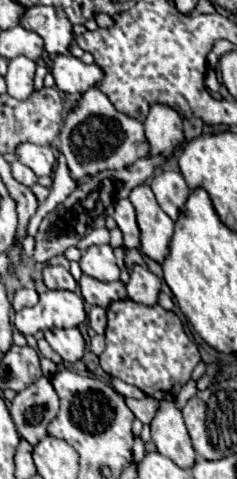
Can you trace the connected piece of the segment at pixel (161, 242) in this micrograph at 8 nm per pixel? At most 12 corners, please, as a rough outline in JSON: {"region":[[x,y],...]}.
{"region":[[132,188],[142,234],[140,250],[164,260],[174,222],[160,210],[152,188]]}

